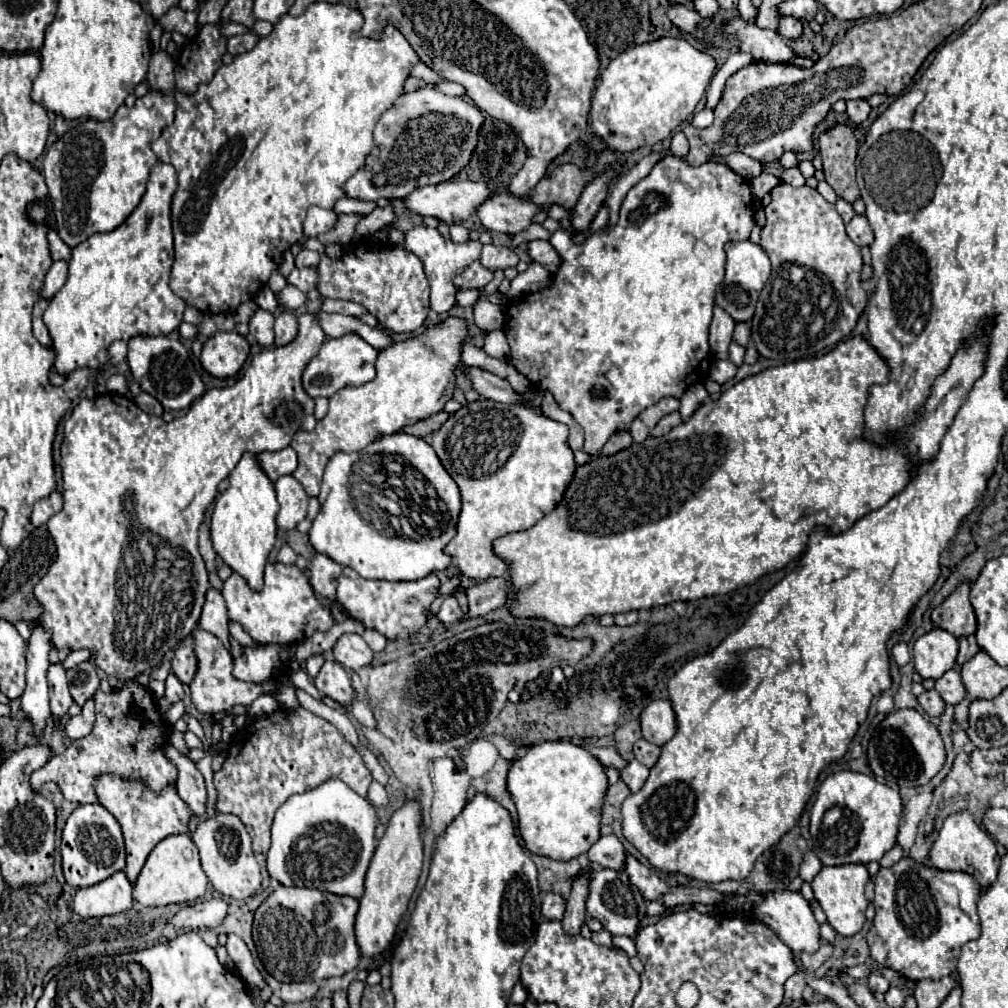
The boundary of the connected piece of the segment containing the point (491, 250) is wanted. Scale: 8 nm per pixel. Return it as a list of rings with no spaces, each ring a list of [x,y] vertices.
[[[484,244],[484,260],[482,264],[490,270],[496,270],[496,268],[516,268],[518,264],[518,256],[516,252],[512,250],[512,260],[510,260],[510,250],[508,248],[498,248],[498,246],[492,246],[492,244]]]

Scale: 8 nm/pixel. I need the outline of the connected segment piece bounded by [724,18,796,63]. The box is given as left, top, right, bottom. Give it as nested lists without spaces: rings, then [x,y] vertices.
[[[732,20],[724,26],[726,36],[738,36],[742,40],[739,50],[750,52],[754,60],[764,60],[769,63],[789,63],[796,54],[792,54],[792,48],[788,48],[786,39],[778,32],[762,30],[754,24],[748,24],[744,20]]]

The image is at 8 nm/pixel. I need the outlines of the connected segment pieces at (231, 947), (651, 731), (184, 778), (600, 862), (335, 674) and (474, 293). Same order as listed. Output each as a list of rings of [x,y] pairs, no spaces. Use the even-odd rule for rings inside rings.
[[[228,934],[228,944],[226,944],[226,948],[228,948],[230,958],[232,958],[234,964],[238,966],[240,976],[242,976],[250,986],[258,986],[258,988],[266,988],[266,986],[268,986],[266,980],[264,980],[264,976],[262,976],[260,970],[256,968],[254,958],[252,958],[252,954],[250,954],[250,950],[248,950],[248,946],[244,944],[242,938],[238,938],[236,934]]]
[[[652,700],[644,708],[640,720],[642,736],[656,746],[664,746],[676,734],[676,718],[668,700]]]
[[[168,744],[164,752],[178,766],[178,780],[176,780],[178,796],[186,802],[190,814],[202,820],[206,816],[206,804],[208,804],[208,792],[202,774],[196,770],[194,762],[182,756],[176,748],[172,748],[172,744]]]
[[[614,834],[600,836],[600,840],[588,850],[588,860],[598,868],[622,872],[622,864],[626,864],[624,844]]]
[[[324,662],[320,674],[314,678],[314,684],[320,694],[336,700],[338,704],[350,704],[354,700],[350,672],[338,662]]]
[[[460,290],[456,294],[456,306],[462,306],[462,308],[468,308],[468,306],[474,306],[474,302],[478,300],[478,290]]]

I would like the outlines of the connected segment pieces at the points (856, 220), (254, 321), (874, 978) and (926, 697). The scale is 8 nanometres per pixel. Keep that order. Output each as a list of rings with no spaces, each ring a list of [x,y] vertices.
[[[856,214],[856,216],[846,224],[846,232],[848,232],[850,240],[852,240],[854,244],[858,244],[858,246],[870,246],[872,240],[874,240],[870,222],[866,220],[866,216],[860,216],[860,214]]]
[[[258,308],[250,318],[250,334],[258,340],[260,346],[272,346],[274,342],[274,316]]]
[[[870,974],[868,976],[868,988],[872,992],[886,992],[888,990],[888,980],[882,974]]]
[[[926,690],[922,696],[918,696],[918,702],[928,716],[942,716],[946,710],[946,702],[936,690]]]

